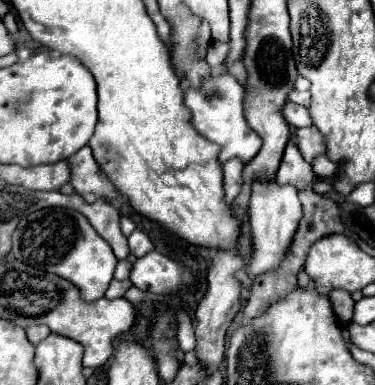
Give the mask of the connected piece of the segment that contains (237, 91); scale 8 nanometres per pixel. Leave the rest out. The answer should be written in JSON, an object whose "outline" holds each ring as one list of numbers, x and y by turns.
{"outline":[[228,72,224,74,208,74,200,88,188,86,184,90,184,104,192,112,192,126,200,136,206,140,214,142,220,146,220,162,226,162,234,156,242,158,244,162,250,162,258,154,258,140,260,136,246,124,246,118,242,114,242,98,244,98,244,88,230,76]]}

